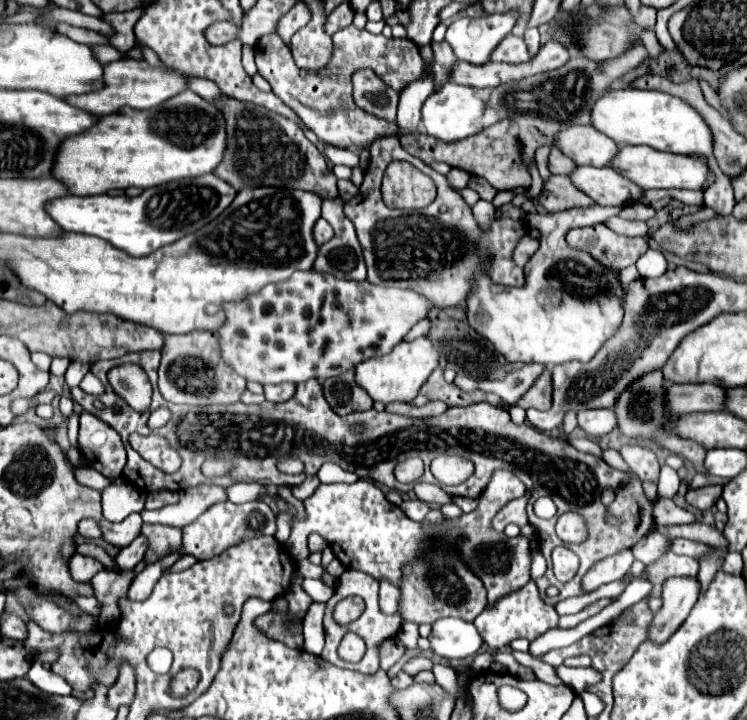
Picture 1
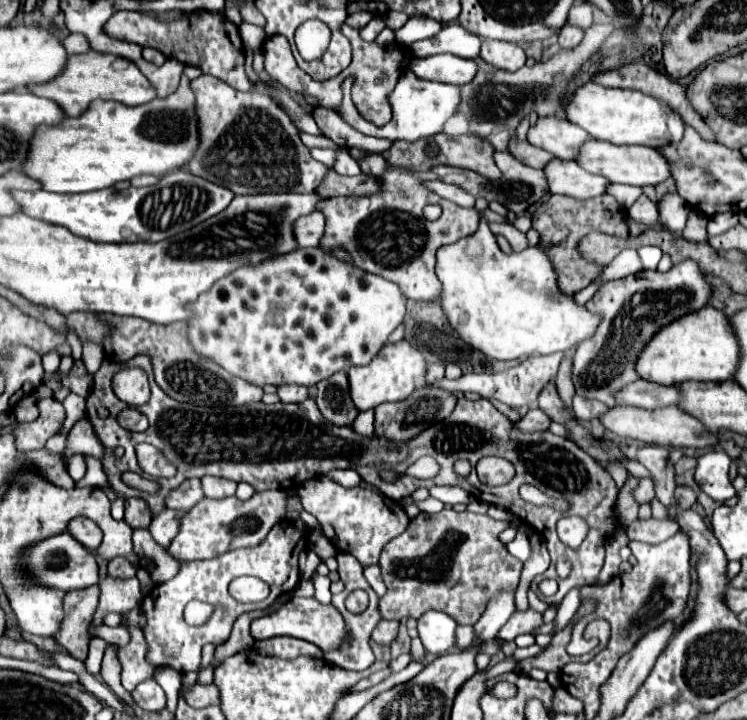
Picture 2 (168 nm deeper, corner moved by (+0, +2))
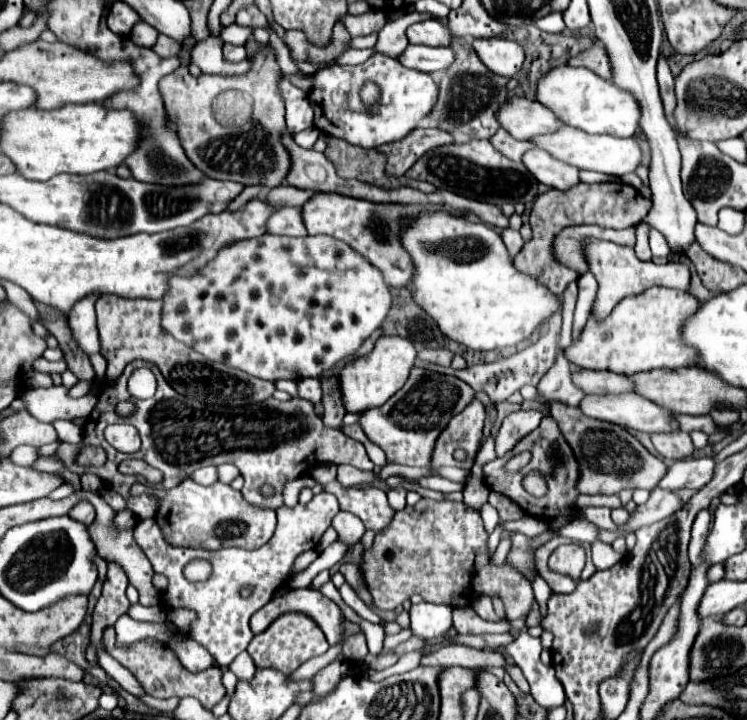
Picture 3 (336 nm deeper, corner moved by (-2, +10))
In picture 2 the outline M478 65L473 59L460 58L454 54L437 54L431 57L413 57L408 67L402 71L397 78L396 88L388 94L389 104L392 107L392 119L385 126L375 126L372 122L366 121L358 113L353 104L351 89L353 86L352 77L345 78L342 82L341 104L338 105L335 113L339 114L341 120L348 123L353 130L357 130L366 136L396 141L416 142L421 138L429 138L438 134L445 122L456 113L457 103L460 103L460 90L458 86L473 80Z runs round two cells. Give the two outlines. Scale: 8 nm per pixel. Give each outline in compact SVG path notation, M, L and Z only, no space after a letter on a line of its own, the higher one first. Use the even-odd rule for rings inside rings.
M445 53L426 58L414 56L408 63L408 69L422 79L443 82L443 84L463 85L473 80L478 65L473 59Z
M406 67L399 78L397 78L396 88L388 94L389 104L392 107L392 119L385 126L380 126L379 128L372 122L366 121L358 113L351 97L352 86L352 77L345 78L341 87L341 104L338 105L335 113L338 113L340 119L348 123L353 130L357 130L366 136L392 140L392 143L396 141L416 142L416 140L421 138L429 138L429 136L438 134L445 122L451 116L454 116L457 103L460 103L460 90L458 90L458 86L419 78L418 75Z

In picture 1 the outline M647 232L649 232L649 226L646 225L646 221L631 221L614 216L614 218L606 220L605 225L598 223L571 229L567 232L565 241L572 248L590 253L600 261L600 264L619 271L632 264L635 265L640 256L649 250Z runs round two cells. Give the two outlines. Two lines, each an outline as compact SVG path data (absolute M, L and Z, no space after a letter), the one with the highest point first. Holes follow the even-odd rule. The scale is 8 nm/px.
M618 216L606 220L605 226L611 228L613 232L628 237L647 237L647 232L649 232L649 226L646 225L646 221L631 221Z
M604 224L576 227L567 232L570 247L590 253L600 264L616 271L622 270L649 250L647 237L628 237L613 232Z

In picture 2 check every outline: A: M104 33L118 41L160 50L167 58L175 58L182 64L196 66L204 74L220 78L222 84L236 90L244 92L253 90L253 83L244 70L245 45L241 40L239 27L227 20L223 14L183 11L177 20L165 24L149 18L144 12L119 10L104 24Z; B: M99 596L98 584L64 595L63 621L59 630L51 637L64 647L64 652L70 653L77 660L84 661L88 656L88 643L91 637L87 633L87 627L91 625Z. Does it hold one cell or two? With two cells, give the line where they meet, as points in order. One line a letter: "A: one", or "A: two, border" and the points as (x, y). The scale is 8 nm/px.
A: one
B: one

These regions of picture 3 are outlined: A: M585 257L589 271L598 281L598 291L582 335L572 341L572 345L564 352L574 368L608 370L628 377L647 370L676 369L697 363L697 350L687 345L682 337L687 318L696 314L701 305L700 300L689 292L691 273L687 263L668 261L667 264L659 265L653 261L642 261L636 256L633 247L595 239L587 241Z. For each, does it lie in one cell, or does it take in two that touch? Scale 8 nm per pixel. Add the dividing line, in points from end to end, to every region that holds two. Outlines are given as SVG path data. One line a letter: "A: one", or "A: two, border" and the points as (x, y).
A: two, border (688, 291), (655, 285), (619, 300), (612, 311), (600, 320), (591, 315)

